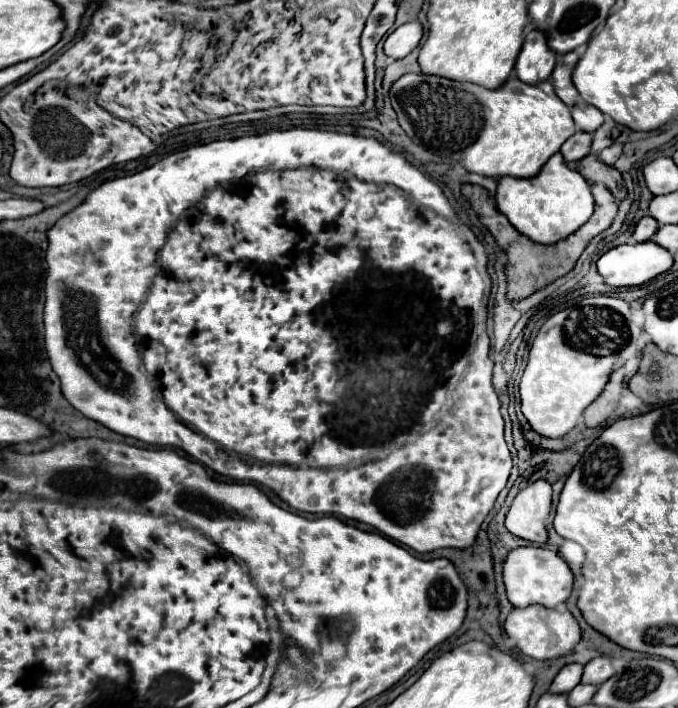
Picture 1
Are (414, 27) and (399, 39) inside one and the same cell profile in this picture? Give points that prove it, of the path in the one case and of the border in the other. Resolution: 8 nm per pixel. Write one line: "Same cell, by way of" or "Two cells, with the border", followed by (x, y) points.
Same cell, by way of (406, 35)

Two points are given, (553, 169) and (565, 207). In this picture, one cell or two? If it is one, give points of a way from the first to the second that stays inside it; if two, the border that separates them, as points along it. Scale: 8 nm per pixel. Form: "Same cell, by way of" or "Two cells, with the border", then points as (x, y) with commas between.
Same cell, by way of (560, 176), (570, 196)

